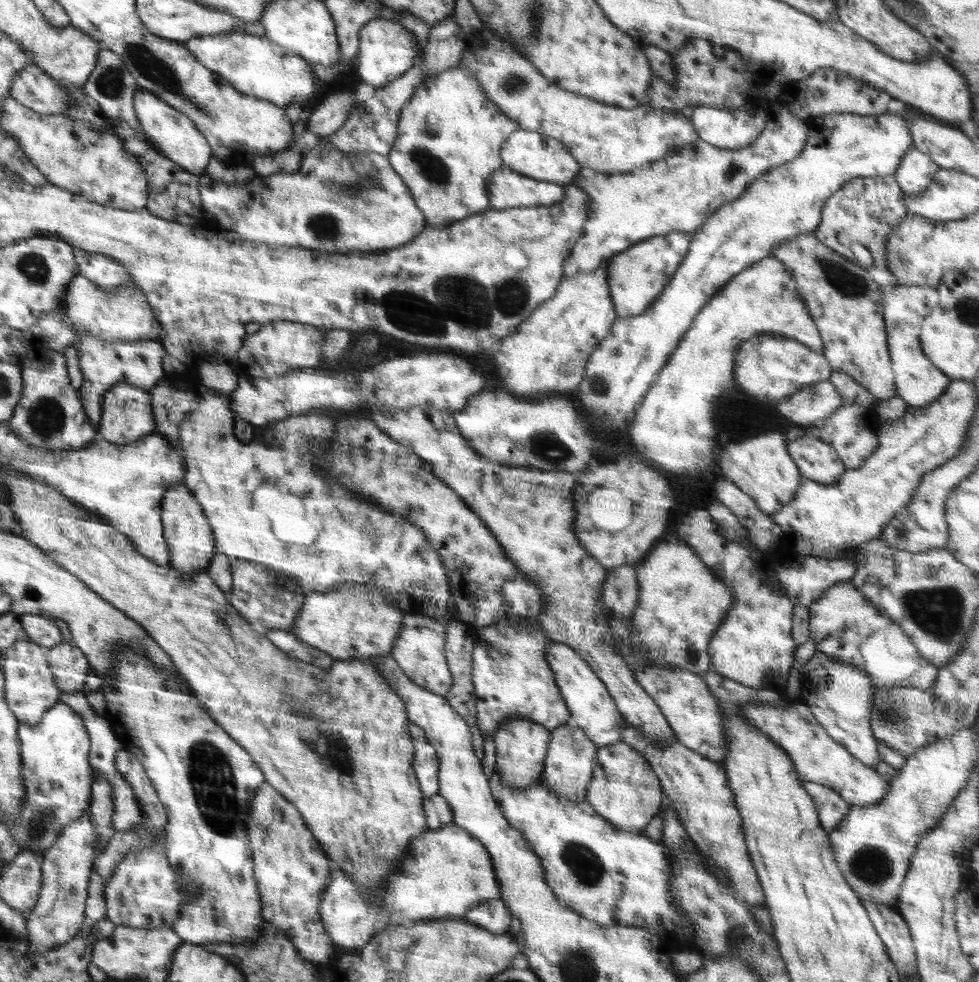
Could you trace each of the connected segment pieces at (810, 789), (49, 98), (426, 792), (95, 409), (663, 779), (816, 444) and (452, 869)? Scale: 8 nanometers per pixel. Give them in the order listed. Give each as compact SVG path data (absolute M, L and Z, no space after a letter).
M803 781L806 792L814 806L817 806L820 824L826 832L832 832L839 822L848 814L850 805L831 788L817 782Z
M34 62L13 78L12 97L40 114L69 112L75 98Z
M410 723L409 733L413 742L413 769L424 798L433 797L439 789L438 757L424 729Z
M83 332L75 342L74 348L80 355L81 372L84 376L84 385L79 389L81 400L95 428L101 425L102 400L115 385L125 383L142 389L151 389L166 376L163 358L167 352L158 340L122 340L116 344L109 344L89 332Z
M625 718L621 726L621 740L637 750L649 762L659 778L663 794L672 801L688 837L702 856L710 858L726 874L740 902L748 908L766 909L763 888L746 848L741 816L722 764L704 758L701 754L686 748L680 741L661 747L648 737L643 737L643 734Z
M802 436L798 440L787 442L787 451L802 478L814 482L833 485L847 469L835 448L819 438Z
M450 823L438 830L428 829L420 838L414 838L414 842L410 843L408 858L404 858L400 870L388 878L381 892L382 898L378 898L378 895L368 898L366 893L361 893L350 882L350 878L346 876L346 872L340 870L338 864L330 861L330 884L326 884L318 911L326 932L337 948L336 951L352 952L363 947L382 927L391 925L413 927L441 919L463 919L463 915L480 902L490 899L500 900L500 896L494 863L490 861L486 847L482 846L472 834Z

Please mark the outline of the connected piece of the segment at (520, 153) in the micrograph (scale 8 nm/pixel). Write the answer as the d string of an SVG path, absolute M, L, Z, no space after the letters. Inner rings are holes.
M518 129L513 132L500 149L500 159L504 167L536 180L568 184L576 178L581 166L570 154L570 149L558 139L531 130Z

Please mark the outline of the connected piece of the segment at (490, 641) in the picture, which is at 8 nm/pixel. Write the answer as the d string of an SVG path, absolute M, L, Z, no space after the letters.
M536 620L530 624L520 622L520 626L485 626L473 629L471 636L476 722L483 737L494 737L498 727L511 718L528 718L550 731L568 722L570 711L555 683L549 659L545 658L554 641L543 633Z

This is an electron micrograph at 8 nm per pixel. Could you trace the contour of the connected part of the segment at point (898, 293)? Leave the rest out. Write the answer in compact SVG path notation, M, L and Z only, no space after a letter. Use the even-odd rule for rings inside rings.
M900 285L889 289L881 288L880 299L883 304L887 347L892 361L896 395L908 406L921 409L938 400L952 382L946 374L928 361L919 339L924 317L937 305L938 291L936 287L931 286Z

